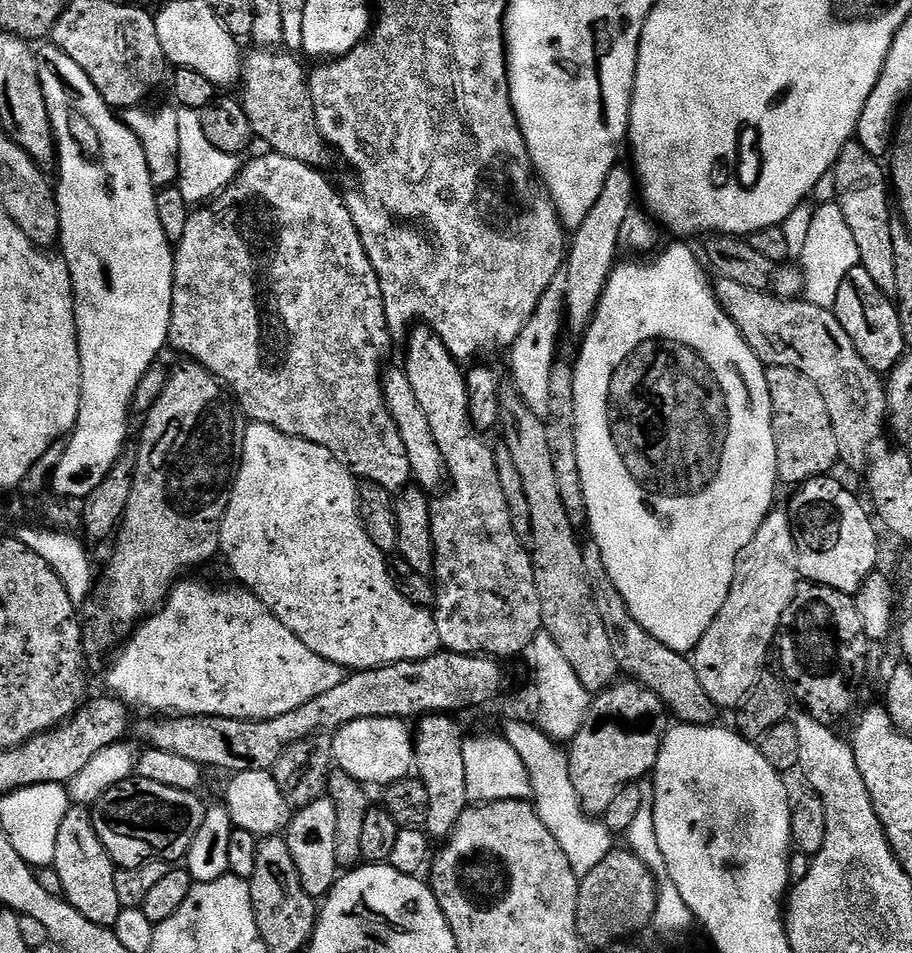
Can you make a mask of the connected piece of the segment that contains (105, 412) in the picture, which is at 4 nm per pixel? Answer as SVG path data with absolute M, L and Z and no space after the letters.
M45 46L36 52L38 62L38 78L42 82L42 94L46 98L46 110L50 114L52 123L52 133L56 135L56 155L58 157L58 173L60 172L60 184L55 185L56 205L60 211L60 238L58 248L61 248L62 258L68 263L70 278L72 279L72 295L76 297L74 314L76 315L76 329L78 330L78 354L80 355L80 369L82 370L82 390L76 410L74 427L64 444L64 453L58 462L58 466L50 473L50 488L60 496L69 496L76 502L83 501L84 497L94 490L94 486L102 483L102 478L110 474L114 462L126 450L124 444L128 440L128 416L133 415L132 399L134 390L138 390L138 382L142 382L142 374L150 370L152 364L161 359L160 351L168 344L168 331L170 330L170 314L172 313L172 279L174 278L174 259L173 245L169 244L166 233L162 230L162 222L158 222L158 206L156 205L157 185L152 183L152 175L146 166L146 150L142 142L133 134L123 119L108 105L94 90L94 82L86 78L86 73L80 69L71 58L66 58L62 50L51 46Z

